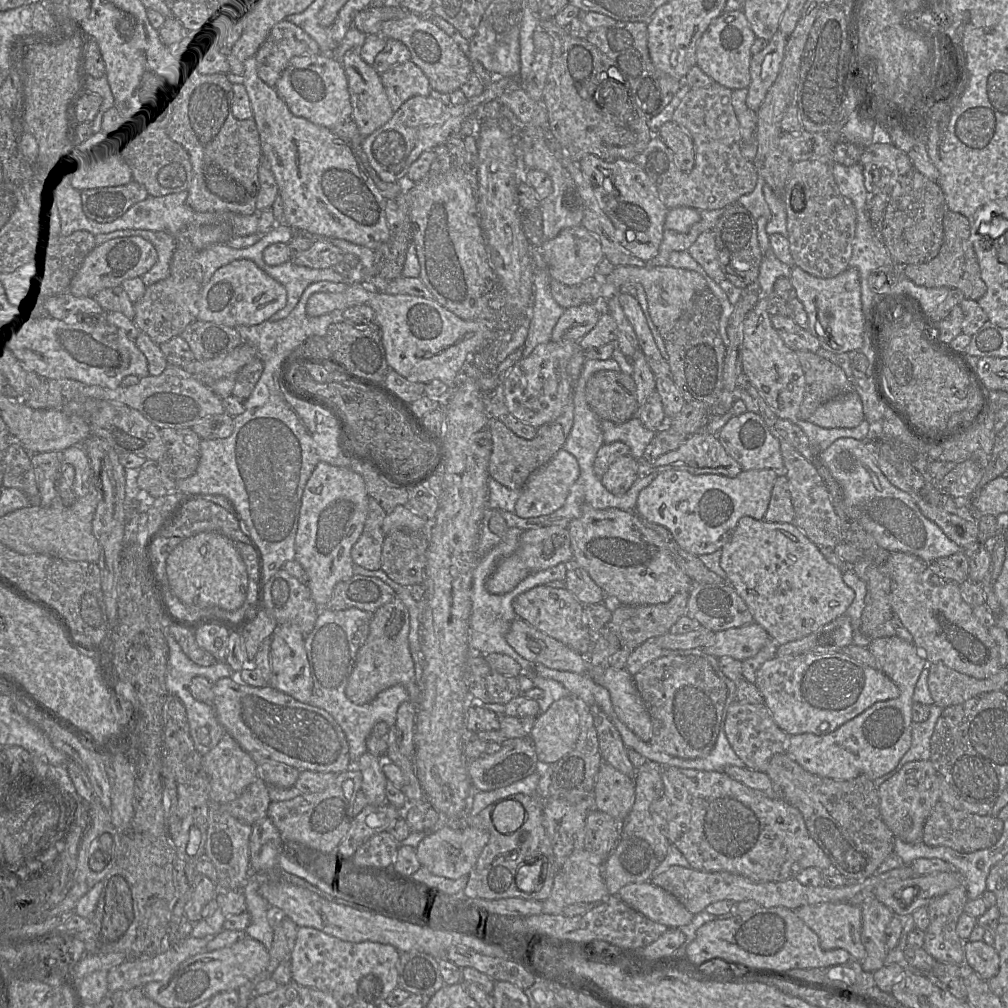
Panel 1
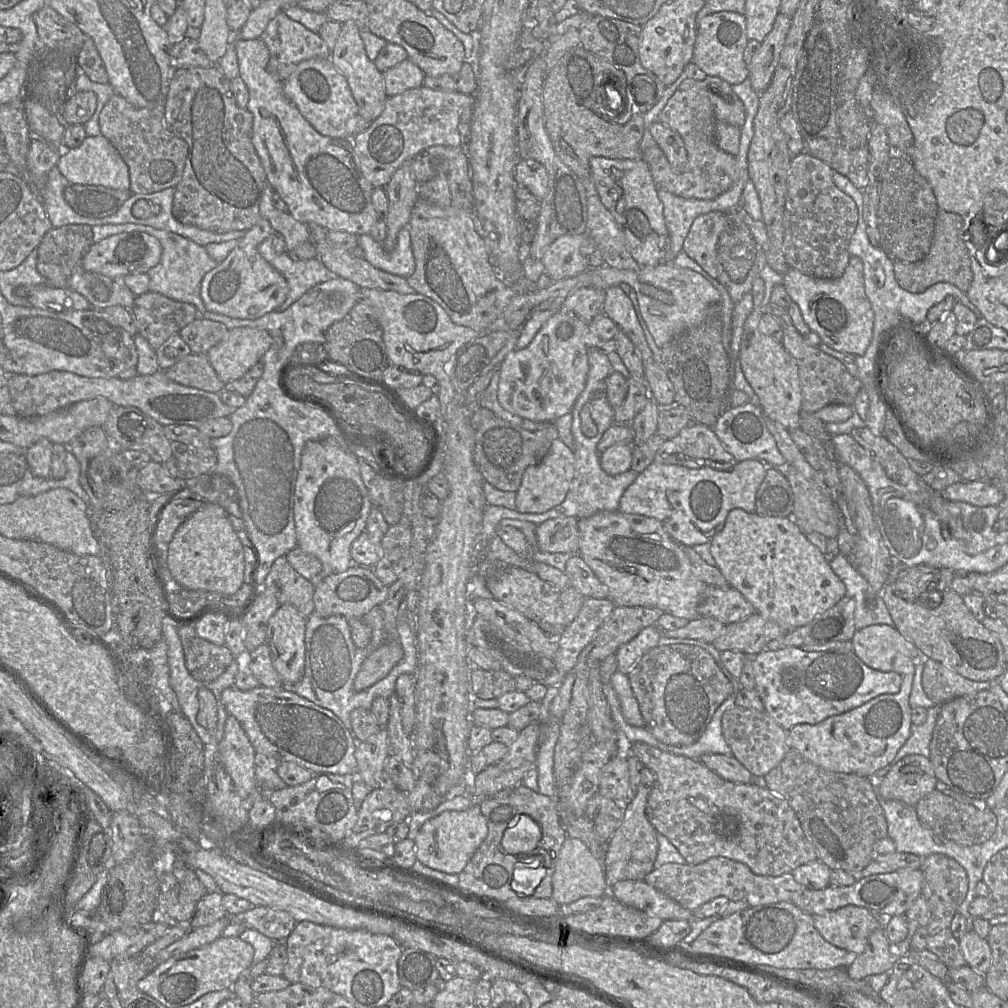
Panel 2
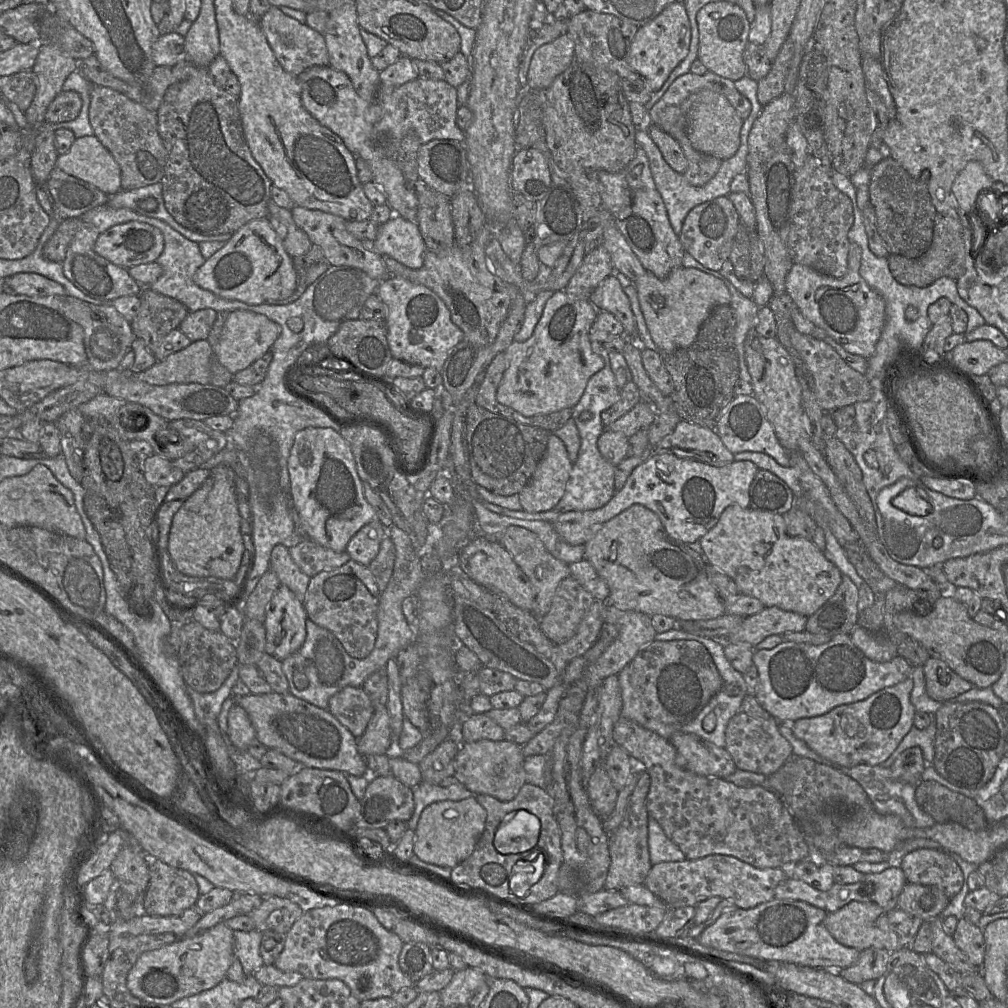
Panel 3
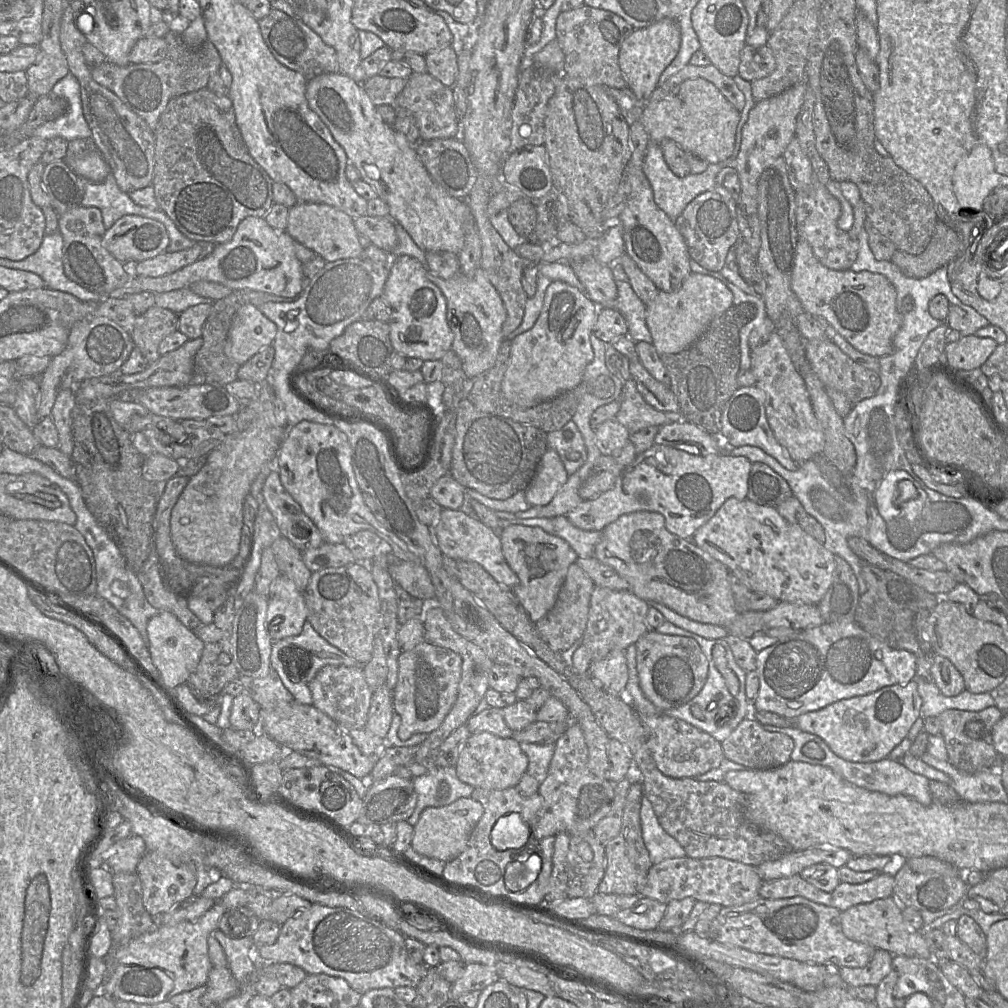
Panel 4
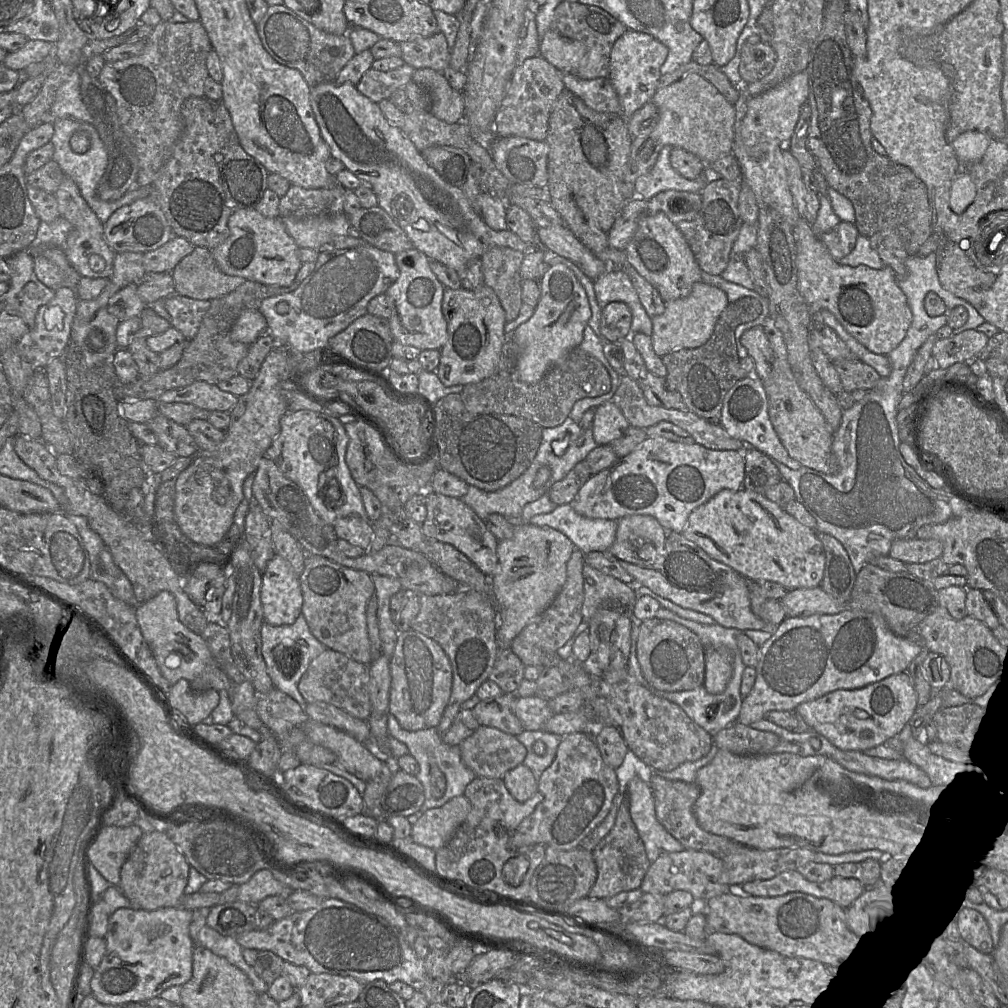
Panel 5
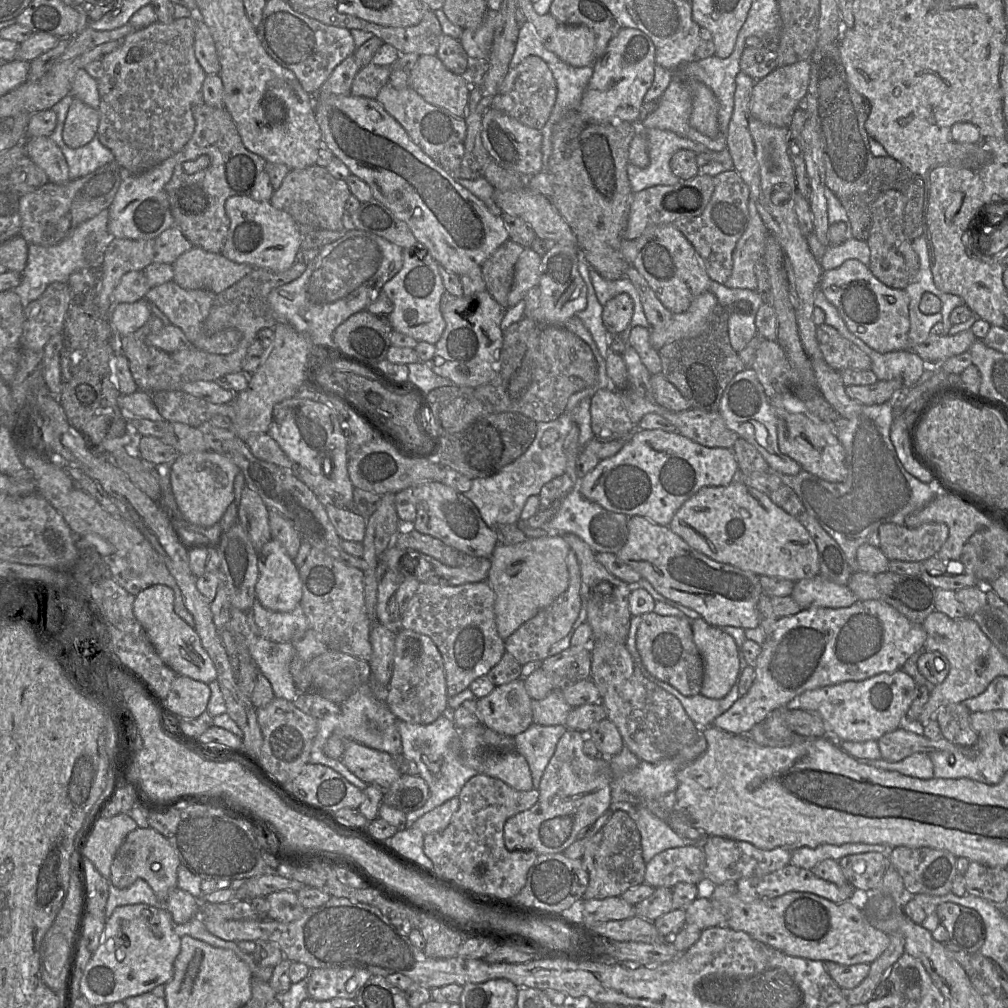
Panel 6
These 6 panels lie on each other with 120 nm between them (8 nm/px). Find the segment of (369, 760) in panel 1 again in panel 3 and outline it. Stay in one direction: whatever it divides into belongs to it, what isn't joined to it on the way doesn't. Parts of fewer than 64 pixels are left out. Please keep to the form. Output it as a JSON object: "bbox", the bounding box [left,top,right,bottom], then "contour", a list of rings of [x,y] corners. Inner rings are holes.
{"bbox":[357,706,391,756],"contour":[[[386,706],[375,708],[363,735],[357,740],[362,756],[386,754],[391,747],[390,720]]]}

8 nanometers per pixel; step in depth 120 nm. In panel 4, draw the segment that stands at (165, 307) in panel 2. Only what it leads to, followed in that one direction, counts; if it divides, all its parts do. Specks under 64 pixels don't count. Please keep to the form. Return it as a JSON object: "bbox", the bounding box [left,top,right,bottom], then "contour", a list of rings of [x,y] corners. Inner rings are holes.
{"bbox":[130,305,178,365],"contour":[[[156,305],[137,316],[130,335],[148,365],[160,357],[158,347],[162,339],[178,329],[178,318],[175,312]]]}

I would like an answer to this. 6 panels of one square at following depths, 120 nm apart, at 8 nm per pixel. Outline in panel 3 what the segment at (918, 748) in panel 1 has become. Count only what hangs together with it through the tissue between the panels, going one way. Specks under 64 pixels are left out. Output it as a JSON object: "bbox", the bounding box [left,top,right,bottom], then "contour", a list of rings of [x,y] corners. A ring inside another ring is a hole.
{"bbox":[882,715,936,768],"contour":[[[933,715],[930,724],[925,729],[918,729],[913,726],[891,756],[882,764],[882,766],[885,768],[890,768],[904,750],[912,747],[919,747],[922,750],[925,762],[927,764],[931,764],[935,754],[935,734],[936,722]]]}

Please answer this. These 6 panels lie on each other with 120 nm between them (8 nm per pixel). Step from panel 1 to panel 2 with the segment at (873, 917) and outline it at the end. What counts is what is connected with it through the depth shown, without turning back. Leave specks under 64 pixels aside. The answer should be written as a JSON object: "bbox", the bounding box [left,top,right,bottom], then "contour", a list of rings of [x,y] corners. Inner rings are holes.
{"bbox":[847,927,895,980],"contour":[[[879,927],[868,937],[864,953],[857,956],[847,972],[851,979],[862,980],[870,975],[890,972],[895,959],[895,946],[889,942],[884,928]]]}

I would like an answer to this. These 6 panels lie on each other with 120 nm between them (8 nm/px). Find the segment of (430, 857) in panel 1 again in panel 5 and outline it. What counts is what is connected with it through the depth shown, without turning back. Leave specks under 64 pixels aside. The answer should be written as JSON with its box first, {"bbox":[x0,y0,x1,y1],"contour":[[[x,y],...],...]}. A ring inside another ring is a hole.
{"bbox":[411,796,471,850],"contour":[[[456,796],[441,807],[426,811],[412,825],[411,837],[417,844],[438,850],[445,846],[471,810],[470,801]]]}

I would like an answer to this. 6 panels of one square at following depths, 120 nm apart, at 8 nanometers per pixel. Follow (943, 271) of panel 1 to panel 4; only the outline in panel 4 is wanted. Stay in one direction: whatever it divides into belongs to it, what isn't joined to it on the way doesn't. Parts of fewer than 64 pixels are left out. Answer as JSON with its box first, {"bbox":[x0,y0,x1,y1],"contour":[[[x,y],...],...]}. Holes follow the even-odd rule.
{"bbox":[891,219,960,279],"contour":[[[938,219],[931,232],[928,245],[918,254],[911,255],[896,250],[891,262],[908,278],[922,279],[939,268],[947,266],[958,254],[960,237],[958,233]]]}

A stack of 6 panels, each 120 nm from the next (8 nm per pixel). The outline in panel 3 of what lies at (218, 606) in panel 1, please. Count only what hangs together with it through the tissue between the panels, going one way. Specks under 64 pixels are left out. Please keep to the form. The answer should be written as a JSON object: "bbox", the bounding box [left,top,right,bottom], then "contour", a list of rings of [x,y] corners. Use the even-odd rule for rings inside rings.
{"bbox":[168,465,244,580],"contour":[[[219,465],[210,470],[210,476],[204,484],[188,497],[174,515],[168,536],[168,554],[180,577],[192,580],[192,577],[216,577],[236,579],[237,572],[242,568],[244,543],[240,532],[241,516],[236,496],[236,473],[228,465]]]}

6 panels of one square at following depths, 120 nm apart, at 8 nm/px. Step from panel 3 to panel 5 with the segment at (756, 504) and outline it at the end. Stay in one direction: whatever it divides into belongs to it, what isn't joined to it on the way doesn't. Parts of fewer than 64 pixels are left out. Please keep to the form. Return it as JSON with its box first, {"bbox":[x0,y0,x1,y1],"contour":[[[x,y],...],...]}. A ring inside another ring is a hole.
{"bbox":[741,445,782,495],"contour":[[[745,445],[745,448],[745,474],[741,490],[764,495],[770,487],[782,481],[781,474],[771,458],[751,445]]]}

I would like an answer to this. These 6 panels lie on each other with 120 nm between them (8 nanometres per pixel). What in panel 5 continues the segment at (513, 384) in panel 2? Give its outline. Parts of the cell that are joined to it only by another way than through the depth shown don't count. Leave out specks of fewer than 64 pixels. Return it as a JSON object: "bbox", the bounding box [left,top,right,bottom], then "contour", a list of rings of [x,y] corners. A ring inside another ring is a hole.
{"bbox":[514,264,591,384],"contour":[[[565,264],[549,266],[539,285],[541,295],[533,315],[514,331],[518,345],[517,373],[520,380],[528,384],[539,382],[552,367],[580,346],[591,317],[587,294]]]}

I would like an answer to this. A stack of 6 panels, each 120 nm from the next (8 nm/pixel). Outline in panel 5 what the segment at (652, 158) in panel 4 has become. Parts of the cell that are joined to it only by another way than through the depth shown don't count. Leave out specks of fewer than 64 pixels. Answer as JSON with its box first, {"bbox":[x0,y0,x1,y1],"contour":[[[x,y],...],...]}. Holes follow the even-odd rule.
{"bbox":[635,146,706,199],"contour":[[[665,146],[659,153],[652,169],[635,182],[635,197],[650,199],[660,192],[678,190],[701,193],[706,182],[706,172],[694,180],[689,180],[678,174],[670,163],[670,154],[673,147]]]}

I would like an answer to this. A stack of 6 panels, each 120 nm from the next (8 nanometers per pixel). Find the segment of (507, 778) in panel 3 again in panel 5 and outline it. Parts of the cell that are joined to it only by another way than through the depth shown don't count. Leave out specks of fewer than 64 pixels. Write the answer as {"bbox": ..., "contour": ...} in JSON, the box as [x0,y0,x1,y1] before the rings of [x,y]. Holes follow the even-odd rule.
{"bbox":[459,726,527,779],"contour":[[[479,726],[475,732],[459,745],[461,759],[466,767],[474,772],[476,777],[502,779],[505,774],[522,764],[527,749],[516,736],[505,733],[497,728]]]}

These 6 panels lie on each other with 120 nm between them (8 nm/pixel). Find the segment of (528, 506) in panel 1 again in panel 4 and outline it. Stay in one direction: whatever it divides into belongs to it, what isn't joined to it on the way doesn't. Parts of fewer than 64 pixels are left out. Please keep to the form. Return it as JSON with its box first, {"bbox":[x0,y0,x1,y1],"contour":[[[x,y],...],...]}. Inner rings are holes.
{"bbox":[525,448,569,507],"contour":[[[548,448],[542,457],[534,479],[525,490],[526,501],[531,507],[549,504],[568,478],[569,475],[559,454]]]}

